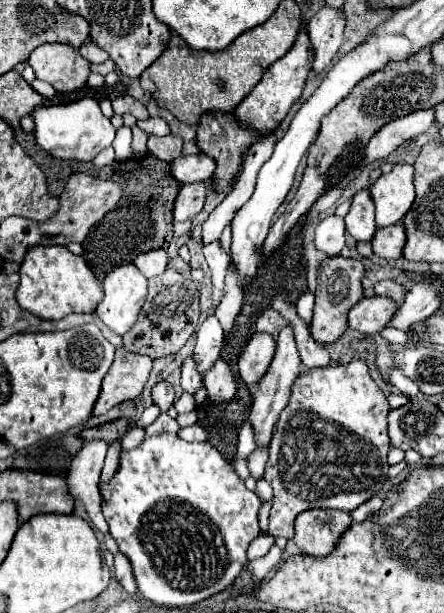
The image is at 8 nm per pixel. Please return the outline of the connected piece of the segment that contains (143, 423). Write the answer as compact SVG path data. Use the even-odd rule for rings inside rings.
M155 404L149 406L149 408L141 414L141 418L135 422L135 426L137 426L137 428L147 428L147 426L149 426L157 416L159 416L159 412L161 412L161 410L159 410Z

